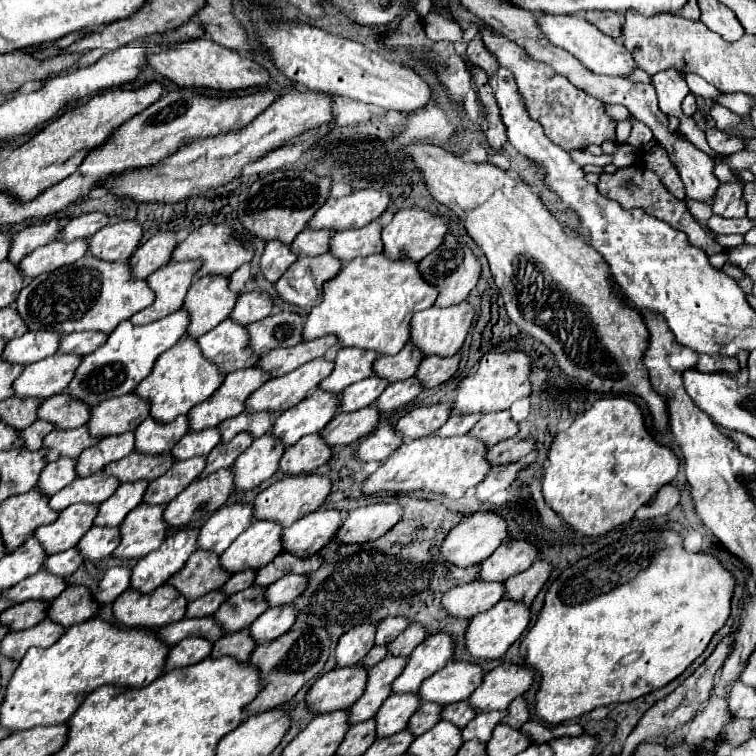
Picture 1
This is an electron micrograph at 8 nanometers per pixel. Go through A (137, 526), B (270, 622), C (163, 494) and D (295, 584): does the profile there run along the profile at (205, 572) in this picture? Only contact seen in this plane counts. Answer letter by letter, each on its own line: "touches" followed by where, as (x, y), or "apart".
A: apart
B: apart
C: apart
D: apart

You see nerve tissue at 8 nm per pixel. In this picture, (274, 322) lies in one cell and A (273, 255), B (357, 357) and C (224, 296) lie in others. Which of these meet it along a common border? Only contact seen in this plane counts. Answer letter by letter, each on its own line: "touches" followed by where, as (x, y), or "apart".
A: apart
B: apart
C: apart

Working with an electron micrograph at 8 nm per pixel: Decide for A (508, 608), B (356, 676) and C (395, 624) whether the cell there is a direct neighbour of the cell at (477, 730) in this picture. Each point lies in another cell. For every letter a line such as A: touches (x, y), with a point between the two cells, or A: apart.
A: apart
B: apart
C: apart

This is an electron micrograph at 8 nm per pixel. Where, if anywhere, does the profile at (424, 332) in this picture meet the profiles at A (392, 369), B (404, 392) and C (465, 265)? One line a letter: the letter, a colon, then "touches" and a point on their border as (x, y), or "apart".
A: touches (416, 349)
B: apart
C: touches (450, 305)

